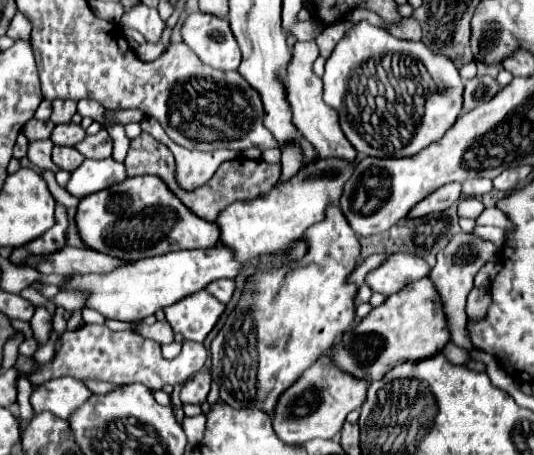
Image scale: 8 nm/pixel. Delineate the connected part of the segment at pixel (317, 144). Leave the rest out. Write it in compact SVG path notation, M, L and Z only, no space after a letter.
M296 42L292 46L292 58L288 64L288 74L284 74L280 80L286 90L286 100L292 108L292 120L294 126L300 130L300 134L314 146L320 158L330 158L338 156L344 160L354 160L356 150L352 144L348 144L340 124L338 124L338 114L330 106L324 104L322 100L322 78L318 78L312 72L312 64L318 58L318 46L316 42Z

